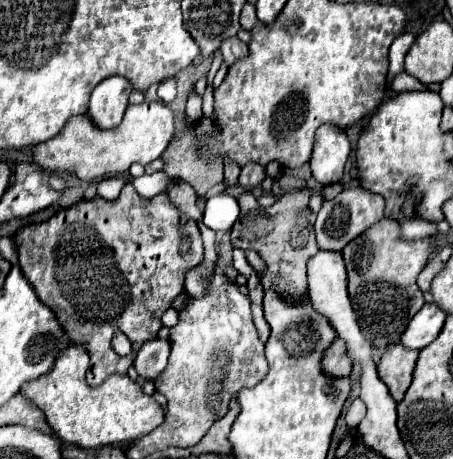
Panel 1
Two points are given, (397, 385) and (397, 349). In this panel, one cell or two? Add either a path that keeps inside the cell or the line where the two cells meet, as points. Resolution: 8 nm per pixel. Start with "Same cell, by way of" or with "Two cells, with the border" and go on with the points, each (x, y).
Same cell, by way of (395, 384)

